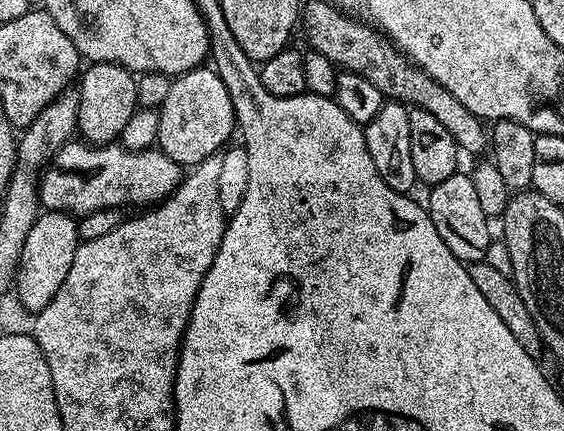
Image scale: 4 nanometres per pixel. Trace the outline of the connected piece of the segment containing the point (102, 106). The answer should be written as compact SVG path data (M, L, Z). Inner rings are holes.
M89 63L83 69L78 82L78 114L76 127L79 135L89 144L111 144L119 141L122 126L130 119L138 107L136 102L136 76L127 68L117 64Z

